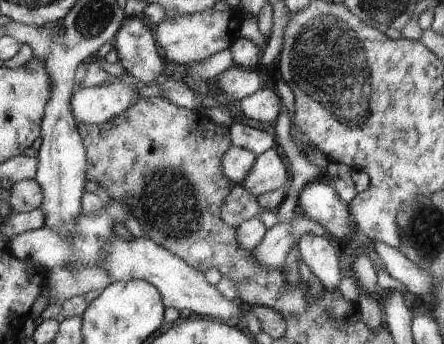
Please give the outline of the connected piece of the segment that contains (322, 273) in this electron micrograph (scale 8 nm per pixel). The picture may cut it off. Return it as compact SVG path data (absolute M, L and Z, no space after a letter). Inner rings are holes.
M307 234L297 242L301 260L304 261L314 276L322 282L326 291L333 293L339 290L342 271L339 270L339 250L334 248L328 238Z

